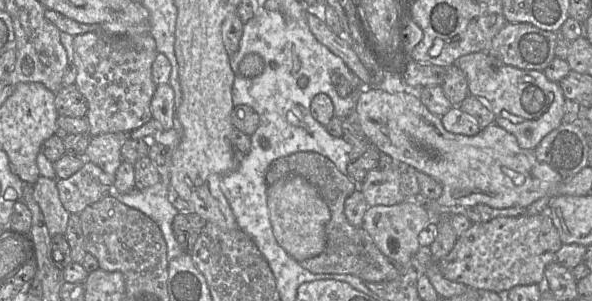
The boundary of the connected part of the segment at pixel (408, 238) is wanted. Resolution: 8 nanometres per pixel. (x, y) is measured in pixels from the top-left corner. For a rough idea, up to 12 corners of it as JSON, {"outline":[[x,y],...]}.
{"outline":[[413,200],[370,206],[363,228],[378,249],[411,265],[432,221]]}

